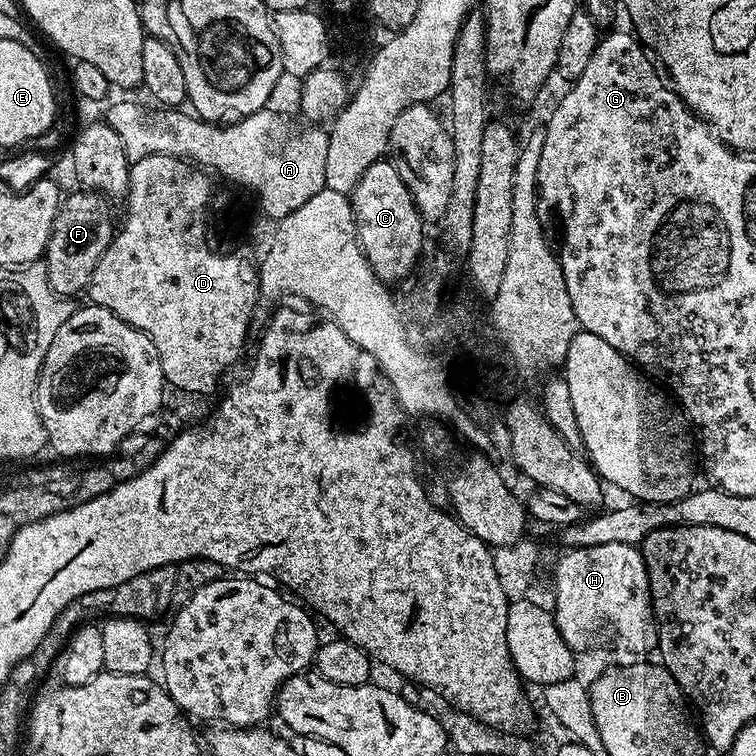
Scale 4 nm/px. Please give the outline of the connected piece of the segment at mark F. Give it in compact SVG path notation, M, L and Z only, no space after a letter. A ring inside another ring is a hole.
M79 190L80 192L72 192L63 197L60 201L60 209L54 218L54 226L52 233L48 239L48 245L42 257L42 263L46 270L46 278L50 282L50 286L55 290L57 296L65 298L76 298L76 295L83 293L87 289L90 278L94 274L94 266L98 266L98 262L102 258L102 254L110 246L114 235L114 224L112 228L112 212L109 201L101 196L99 192L91 190Z

